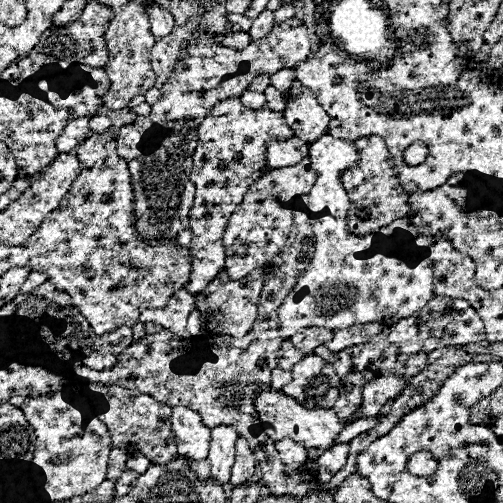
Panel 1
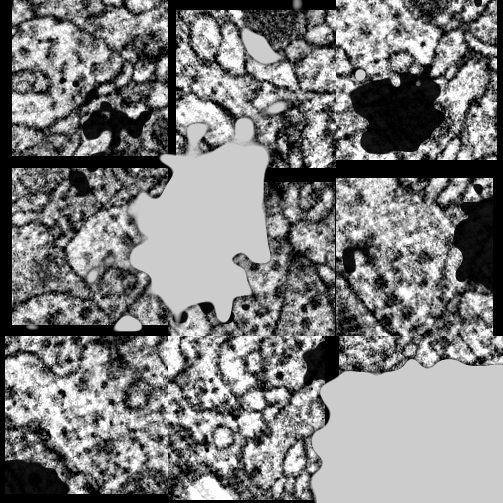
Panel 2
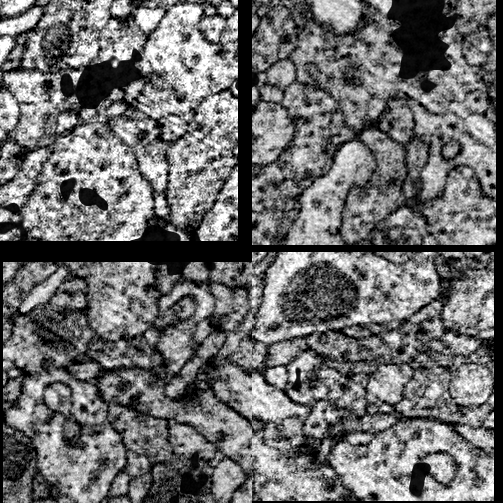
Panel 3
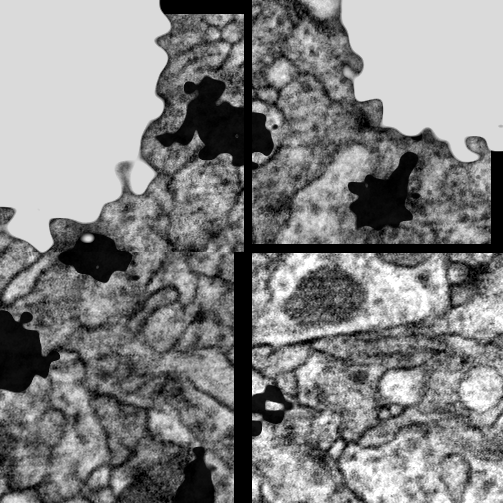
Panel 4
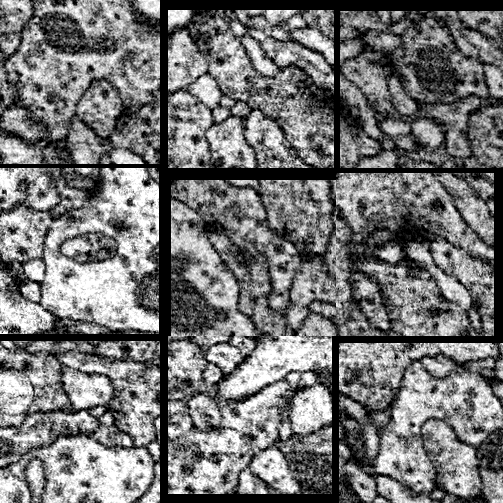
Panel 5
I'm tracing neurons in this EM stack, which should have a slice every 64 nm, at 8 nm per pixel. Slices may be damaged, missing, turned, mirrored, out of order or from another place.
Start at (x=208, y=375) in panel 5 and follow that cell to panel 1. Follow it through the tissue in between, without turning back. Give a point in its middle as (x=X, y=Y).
(x=280, y=378)

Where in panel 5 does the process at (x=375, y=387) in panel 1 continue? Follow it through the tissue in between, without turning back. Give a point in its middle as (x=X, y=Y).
(x=84, y=391)

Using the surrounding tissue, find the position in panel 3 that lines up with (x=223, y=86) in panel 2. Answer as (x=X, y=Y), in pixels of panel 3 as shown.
(x=243, y=440)

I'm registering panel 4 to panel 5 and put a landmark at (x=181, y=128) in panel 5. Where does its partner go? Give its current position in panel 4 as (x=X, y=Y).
(x=307, y=111)

